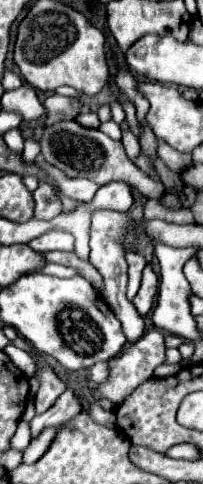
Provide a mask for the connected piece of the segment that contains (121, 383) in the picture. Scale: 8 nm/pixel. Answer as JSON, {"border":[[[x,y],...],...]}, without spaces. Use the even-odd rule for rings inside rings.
{"border":[[[150,330],[140,340],[136,340],[134,344],[128,344],[120,356],[114,356],[112,360],[108,360],[110,376],[108,376],[106,382],[98,384],[98,398],[110,400],[110,402],[114,402],[118,406],[120,400],[124,400],[144,380],[152,378],[154,370],[160,364],[166,362],[166,354],[164,352],[166,352],[166,344],[164,344],[164,334],[160,330]]]}

